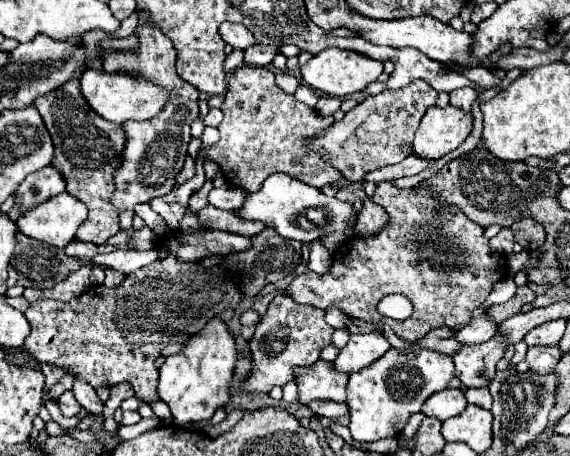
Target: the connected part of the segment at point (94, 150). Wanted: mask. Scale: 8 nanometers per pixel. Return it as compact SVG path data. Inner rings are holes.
M76 72L60 88L38 96L34 100L34 106L40 112L54 142L54 158L50 166L54 166L62 174L66 182L66 192L74 194L74 198L82 200L88 206L88 218L78 228L76 240L100 246L120 230L118 210L110 204L110 196L116 188L114 172L122 164L126 136L120 124L108 122L96 112L92 112L92 108L88 106L80 92L80 78L82 72Z

